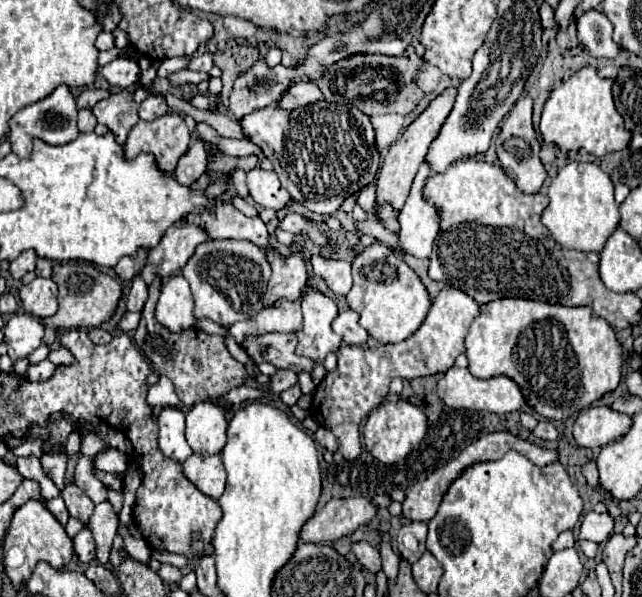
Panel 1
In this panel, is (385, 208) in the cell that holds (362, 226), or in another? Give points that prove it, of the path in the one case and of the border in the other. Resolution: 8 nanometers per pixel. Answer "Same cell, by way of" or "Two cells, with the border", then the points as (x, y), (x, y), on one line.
Two cells, with the border (373, 215), (386, 229), (388, 229), (389, 232), (393, 233), (393, 236), (398, 237)

